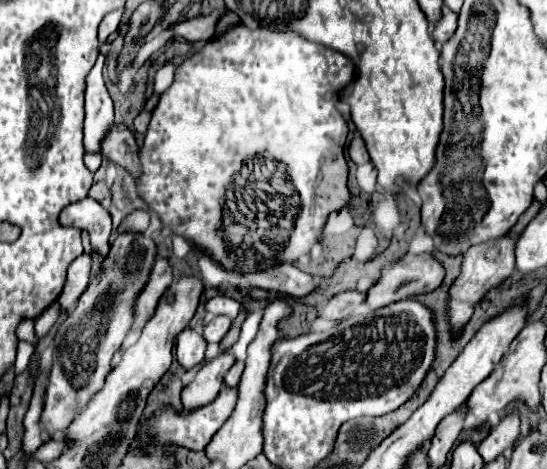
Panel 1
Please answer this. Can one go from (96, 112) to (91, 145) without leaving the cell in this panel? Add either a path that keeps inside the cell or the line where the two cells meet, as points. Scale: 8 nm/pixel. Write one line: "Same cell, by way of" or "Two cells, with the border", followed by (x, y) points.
Same cell, by way of (91, 127)

